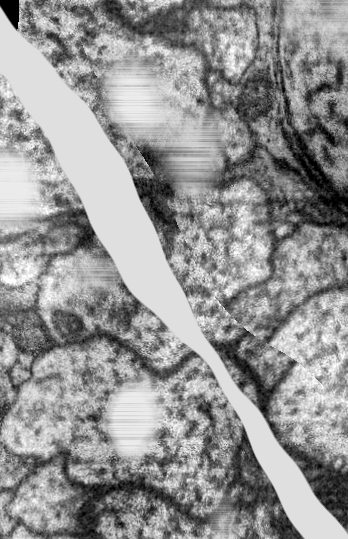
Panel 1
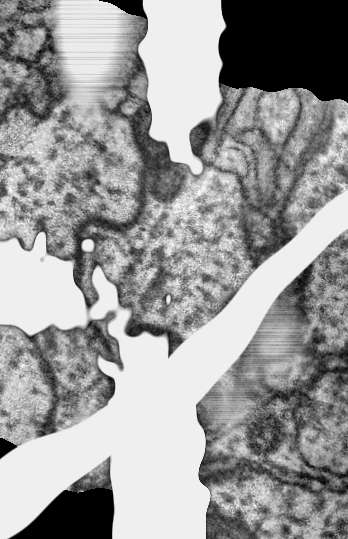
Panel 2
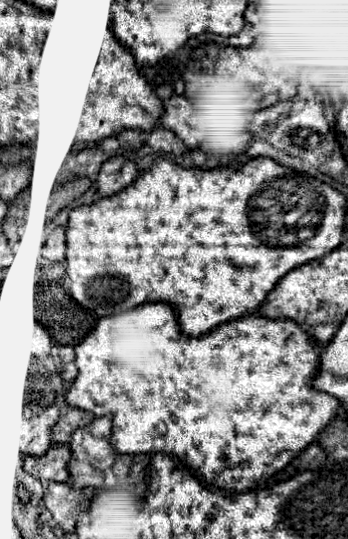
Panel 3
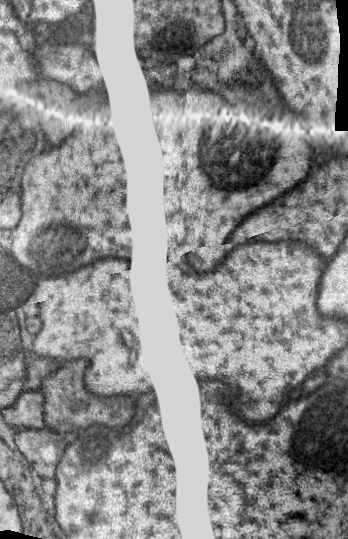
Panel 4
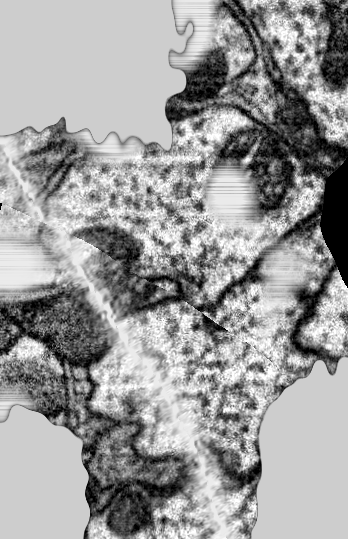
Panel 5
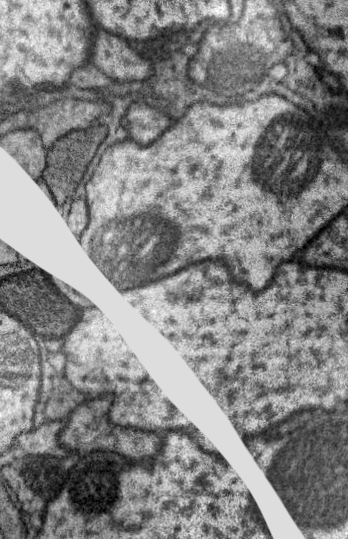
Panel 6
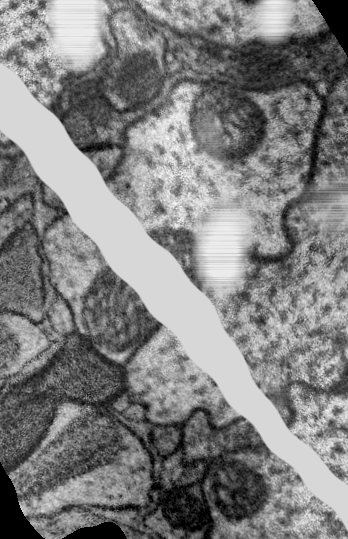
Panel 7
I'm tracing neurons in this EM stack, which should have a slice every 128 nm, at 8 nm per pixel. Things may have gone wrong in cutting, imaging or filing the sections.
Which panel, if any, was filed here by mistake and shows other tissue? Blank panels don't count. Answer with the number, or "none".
none

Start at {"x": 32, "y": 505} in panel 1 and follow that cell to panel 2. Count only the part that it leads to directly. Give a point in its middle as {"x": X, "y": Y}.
{"x": 8, "y": 83}

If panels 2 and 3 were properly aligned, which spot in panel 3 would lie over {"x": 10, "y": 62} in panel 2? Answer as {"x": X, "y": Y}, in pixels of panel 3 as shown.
{"x": 65, "y": 479}

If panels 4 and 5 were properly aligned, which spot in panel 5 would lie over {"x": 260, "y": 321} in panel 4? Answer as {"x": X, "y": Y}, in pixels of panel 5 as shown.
{"x": 249, "y": 385}

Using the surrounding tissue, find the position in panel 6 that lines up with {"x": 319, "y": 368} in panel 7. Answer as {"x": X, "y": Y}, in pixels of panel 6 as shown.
{"x": 252, "y": 402}

